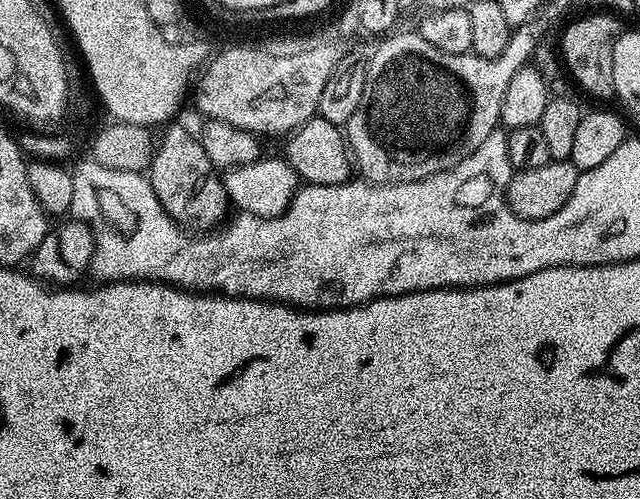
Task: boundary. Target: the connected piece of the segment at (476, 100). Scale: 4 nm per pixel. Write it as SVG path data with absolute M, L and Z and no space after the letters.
M540 19L513 28L506 51L493 58L479 57L474 52L450 55L450 51L438 51L438 47L426 43L418 31L396 31L385 36L381 40L385 41L373 51L372 58L367 58L362 103L358 103L358 111L350 115L346 126L346 145L355 168L356 165L360 168L359 176L377 185L405 185L453 169L462 163L462 159L478 151L488 136L497 132L506 87L510 87L510 79L514 79L519 69L533 60L536 47L542 41L540 32L543 29Z

